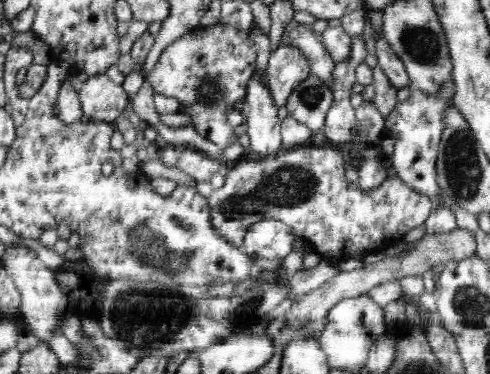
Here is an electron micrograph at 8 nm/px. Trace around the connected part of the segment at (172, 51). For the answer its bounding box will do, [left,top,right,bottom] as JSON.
[148,22,256,148]

